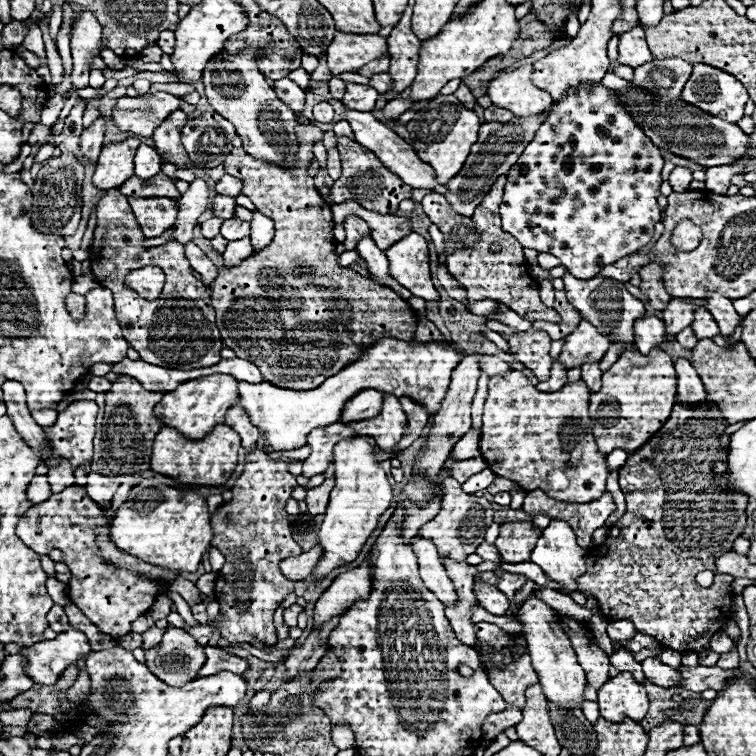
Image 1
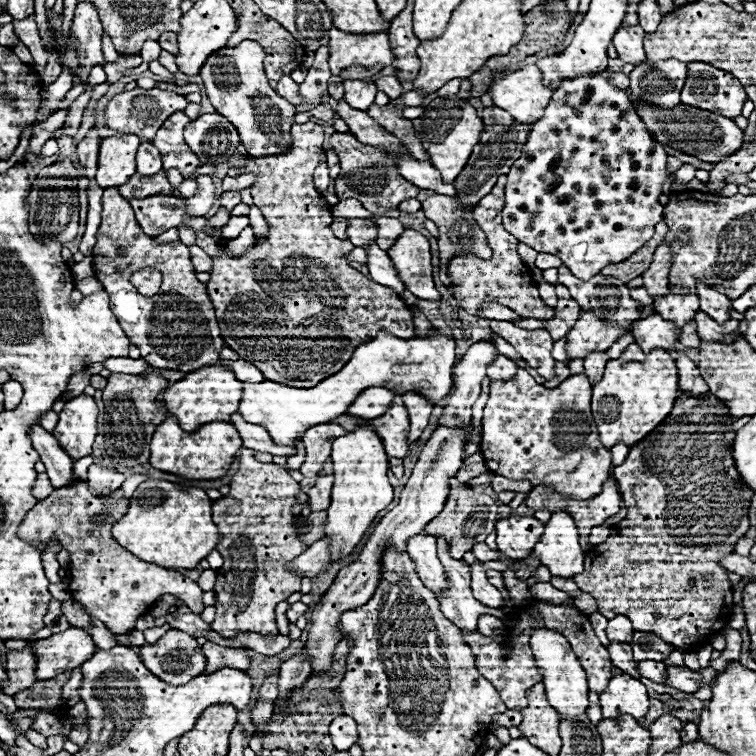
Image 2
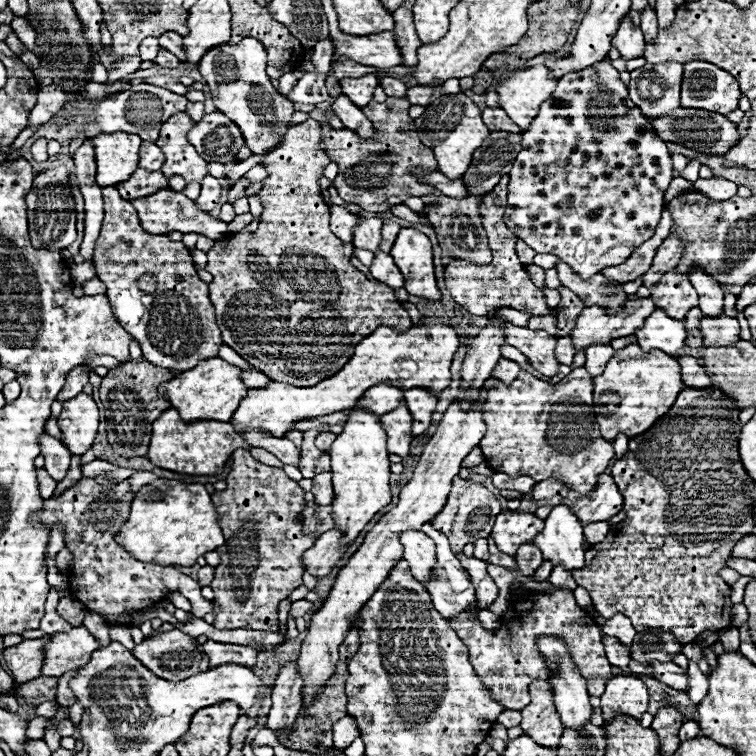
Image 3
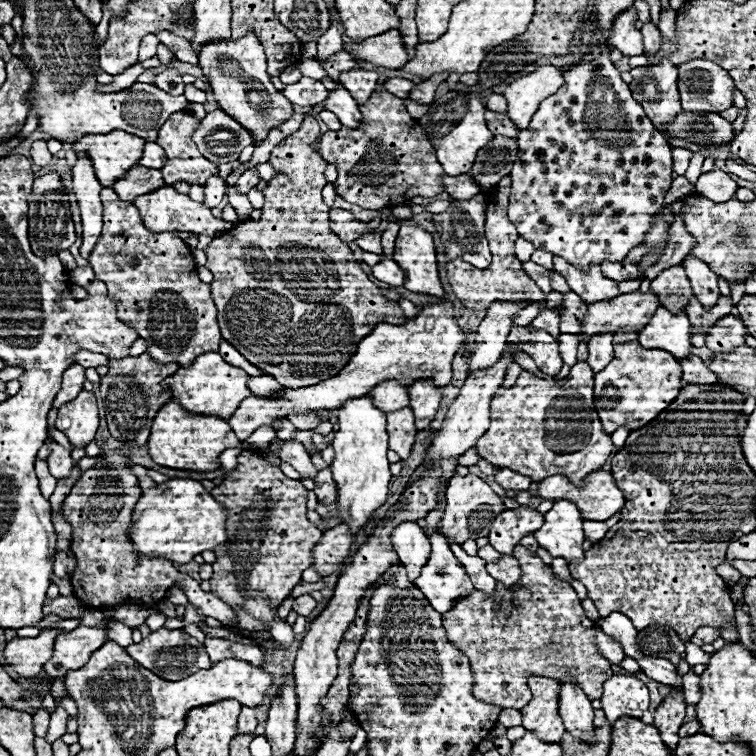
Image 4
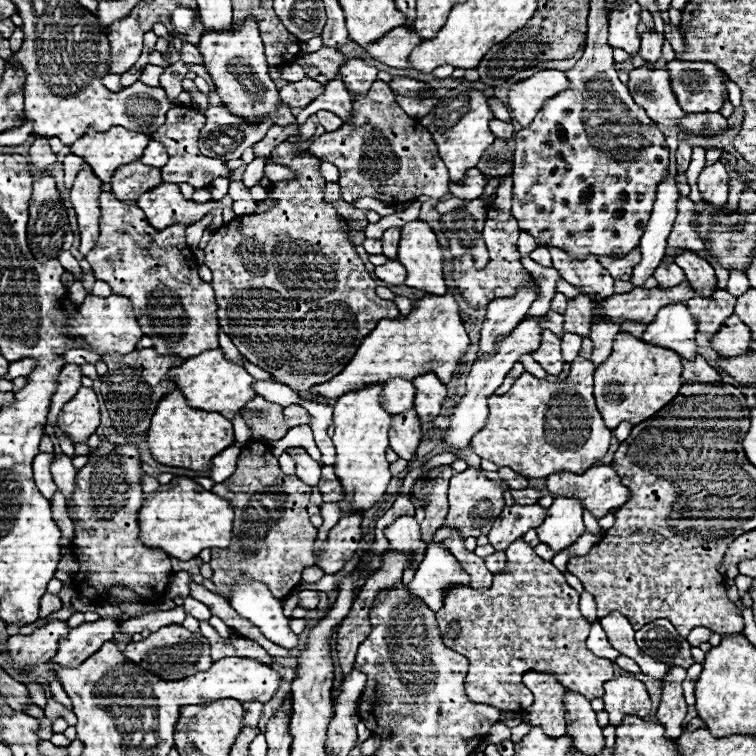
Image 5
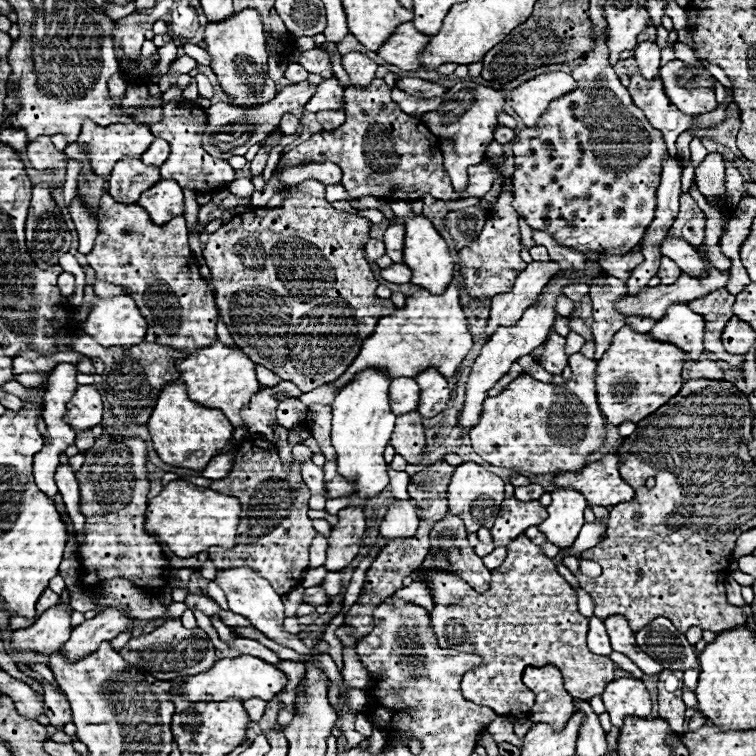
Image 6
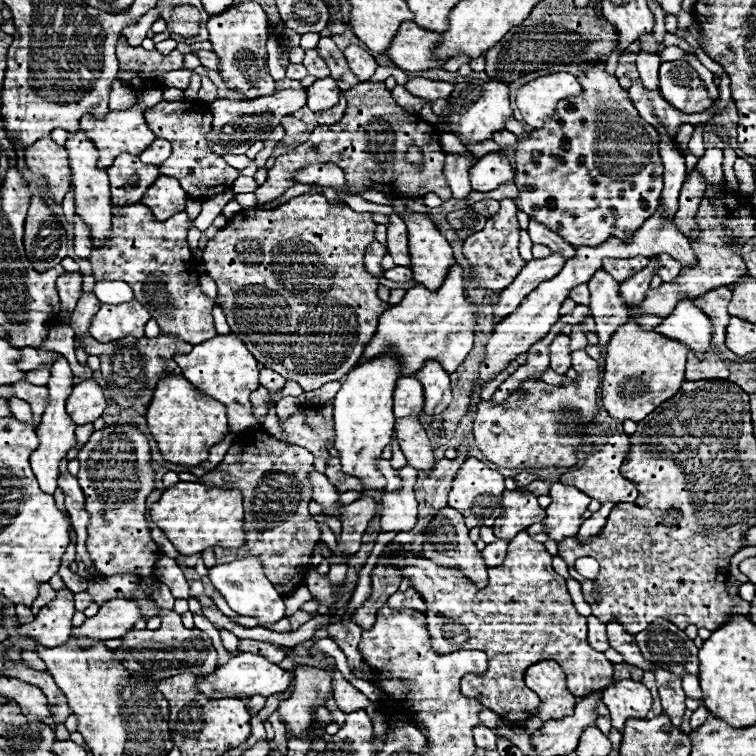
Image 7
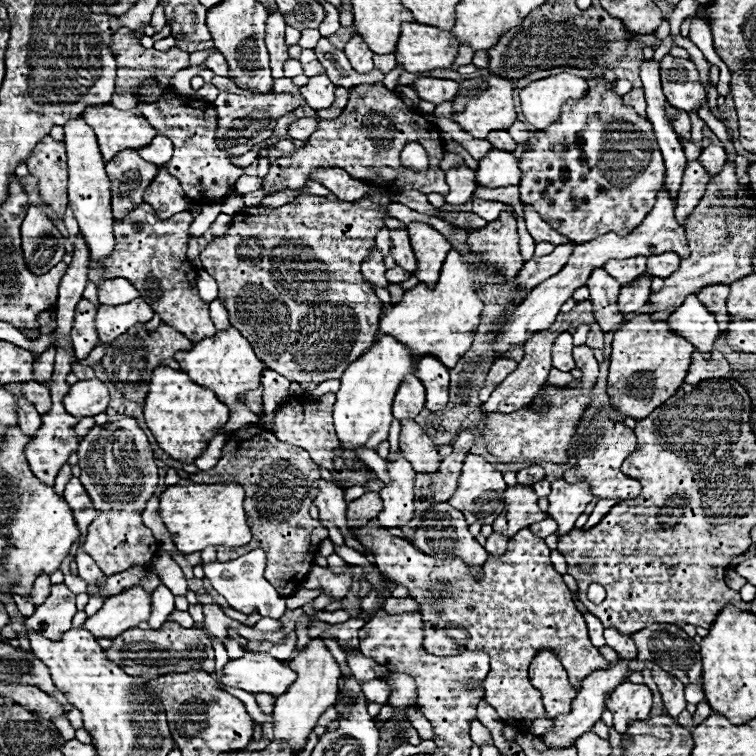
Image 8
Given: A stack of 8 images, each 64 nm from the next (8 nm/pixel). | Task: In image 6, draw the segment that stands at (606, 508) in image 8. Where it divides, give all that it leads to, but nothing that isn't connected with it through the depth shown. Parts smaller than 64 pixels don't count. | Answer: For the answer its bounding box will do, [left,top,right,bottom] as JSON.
[553,520,606,564]

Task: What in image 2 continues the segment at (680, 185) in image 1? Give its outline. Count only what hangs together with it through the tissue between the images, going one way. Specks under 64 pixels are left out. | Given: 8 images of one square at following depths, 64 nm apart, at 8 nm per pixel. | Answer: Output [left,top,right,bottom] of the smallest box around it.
[672,164,696,184]

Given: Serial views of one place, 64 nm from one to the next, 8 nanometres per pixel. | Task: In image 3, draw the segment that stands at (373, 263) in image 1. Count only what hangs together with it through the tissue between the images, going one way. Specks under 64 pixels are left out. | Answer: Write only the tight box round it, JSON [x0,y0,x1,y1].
[370,252,404,288]

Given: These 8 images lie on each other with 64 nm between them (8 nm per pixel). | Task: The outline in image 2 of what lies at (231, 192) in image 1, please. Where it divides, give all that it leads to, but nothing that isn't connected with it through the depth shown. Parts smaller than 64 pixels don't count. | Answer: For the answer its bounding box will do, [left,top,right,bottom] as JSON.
[222,174,256,192]

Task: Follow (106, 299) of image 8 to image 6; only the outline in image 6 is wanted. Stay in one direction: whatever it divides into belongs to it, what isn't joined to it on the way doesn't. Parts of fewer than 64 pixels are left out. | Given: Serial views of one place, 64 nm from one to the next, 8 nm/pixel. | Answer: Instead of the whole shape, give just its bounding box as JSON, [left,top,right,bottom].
[94,280,126,298]

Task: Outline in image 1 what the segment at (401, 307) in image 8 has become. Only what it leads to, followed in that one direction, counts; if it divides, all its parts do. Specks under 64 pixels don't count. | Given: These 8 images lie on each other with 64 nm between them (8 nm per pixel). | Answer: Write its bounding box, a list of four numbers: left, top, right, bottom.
[240,336,460,452]

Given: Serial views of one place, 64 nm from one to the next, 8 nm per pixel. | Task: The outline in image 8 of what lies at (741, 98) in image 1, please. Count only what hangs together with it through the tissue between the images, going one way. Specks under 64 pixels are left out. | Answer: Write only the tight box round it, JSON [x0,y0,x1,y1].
[660,54,706,112]

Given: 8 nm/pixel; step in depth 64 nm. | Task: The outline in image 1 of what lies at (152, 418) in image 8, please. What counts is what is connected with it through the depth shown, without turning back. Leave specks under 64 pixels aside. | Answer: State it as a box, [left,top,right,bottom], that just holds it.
[150,424,240,486]

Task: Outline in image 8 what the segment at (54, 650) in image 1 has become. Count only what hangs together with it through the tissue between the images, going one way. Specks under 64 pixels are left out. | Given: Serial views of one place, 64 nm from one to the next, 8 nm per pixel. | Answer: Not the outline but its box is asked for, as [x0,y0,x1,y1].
[82,586,152,638]

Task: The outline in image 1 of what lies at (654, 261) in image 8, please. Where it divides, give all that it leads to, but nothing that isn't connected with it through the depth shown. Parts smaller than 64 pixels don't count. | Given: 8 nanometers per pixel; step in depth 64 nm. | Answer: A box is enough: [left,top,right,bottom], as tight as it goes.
[662,298,696,340]

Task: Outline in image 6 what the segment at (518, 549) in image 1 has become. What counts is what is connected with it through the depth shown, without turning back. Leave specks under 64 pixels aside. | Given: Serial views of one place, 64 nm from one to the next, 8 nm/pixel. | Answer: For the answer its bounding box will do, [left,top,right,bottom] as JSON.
[490,496,546,546]

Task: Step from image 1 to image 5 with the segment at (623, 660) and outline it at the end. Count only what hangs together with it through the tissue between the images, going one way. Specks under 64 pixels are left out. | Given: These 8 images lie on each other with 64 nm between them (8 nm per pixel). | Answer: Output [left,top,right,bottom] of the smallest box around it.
[586,622,620,660]

